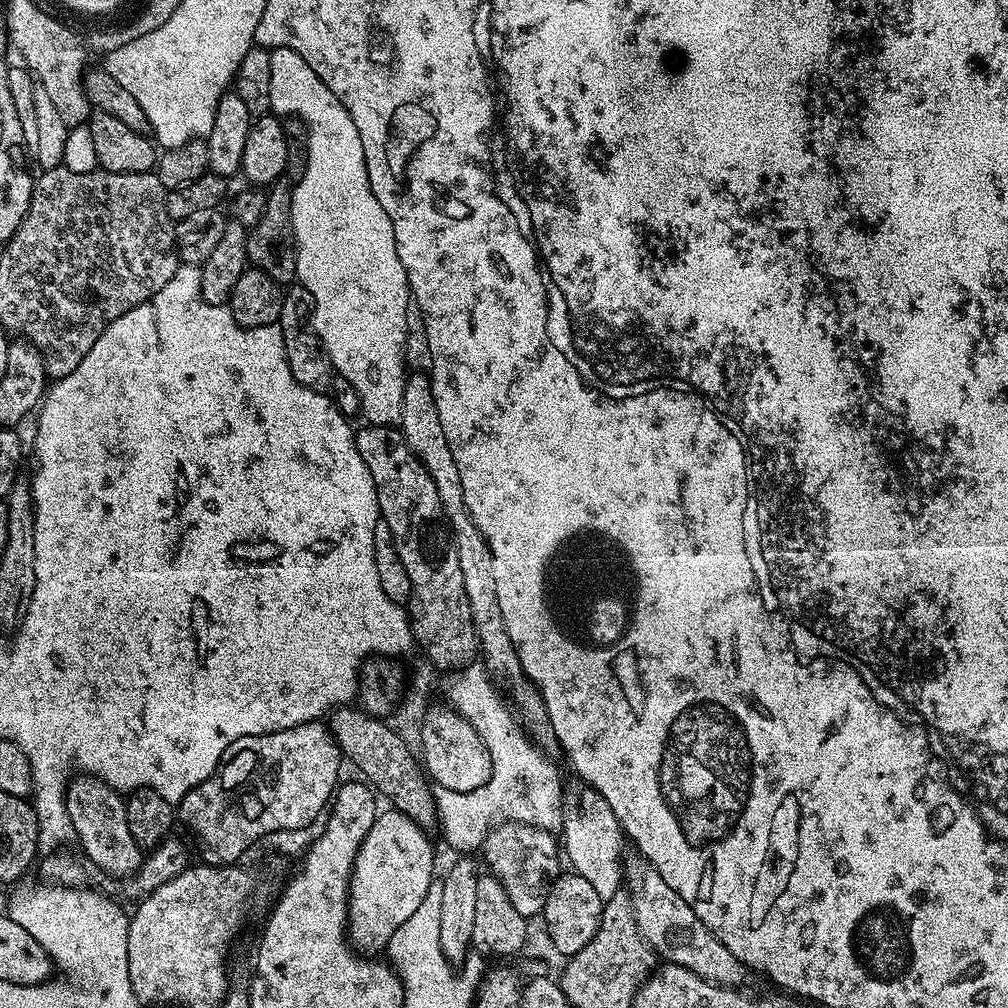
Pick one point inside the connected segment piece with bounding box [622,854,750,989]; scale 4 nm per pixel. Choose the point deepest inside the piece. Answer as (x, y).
(677, 936)

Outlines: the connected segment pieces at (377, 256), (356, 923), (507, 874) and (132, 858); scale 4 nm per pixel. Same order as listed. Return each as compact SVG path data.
M308 152L306 170L295 181L292 189L292 237L296 239L296 275L302 278L303 287L312 294L312 316L314 331L320 339L320 345L326 350L333 369L350 387L356 391L360 399L360 408L364 411L368 424L383 424L392 426L397 423L402 414L402 394L404 393L404 343L408 340L408 304L410 308L410 293L408 290L408 275L402 266L402 258L398 258L398 246L394 242L394 226L388 224L386 210L382 210L382 202L374 198L374 190L370 190L370 178L366 170L364 154L341 154L340 152Z
M381 811L374 826L370 826L370 834L366 834L358 858L354 858L348 883L348 938L361 954L380 954L387 949L390 938L394 938L394 930L422 906L436 872L432 836L406 814L387 811Z
M505 820L497 824L484 839L482 849L487 871L502 882L506 898L514 905L514 910L526 918L539 917L546 906L550 886L562 874L562 852L553 833L523 824L517 820Z
M76 774L64 789L64 801L70 814L75 843L80 843L79 851L93 869L100 871L101 868L108 876L135 876L140 869L142 850L138 842L134 842L134 834L130 834L130 826L126 822L125 797L97 776Z

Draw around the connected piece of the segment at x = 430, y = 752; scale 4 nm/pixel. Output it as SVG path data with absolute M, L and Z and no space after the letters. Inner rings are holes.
M451 706L429 707L425 711L420 728L420 750L427 775L439 787L459 792L473 792L478 786L486 786L492 773L492 759L474 726L462 718Z

